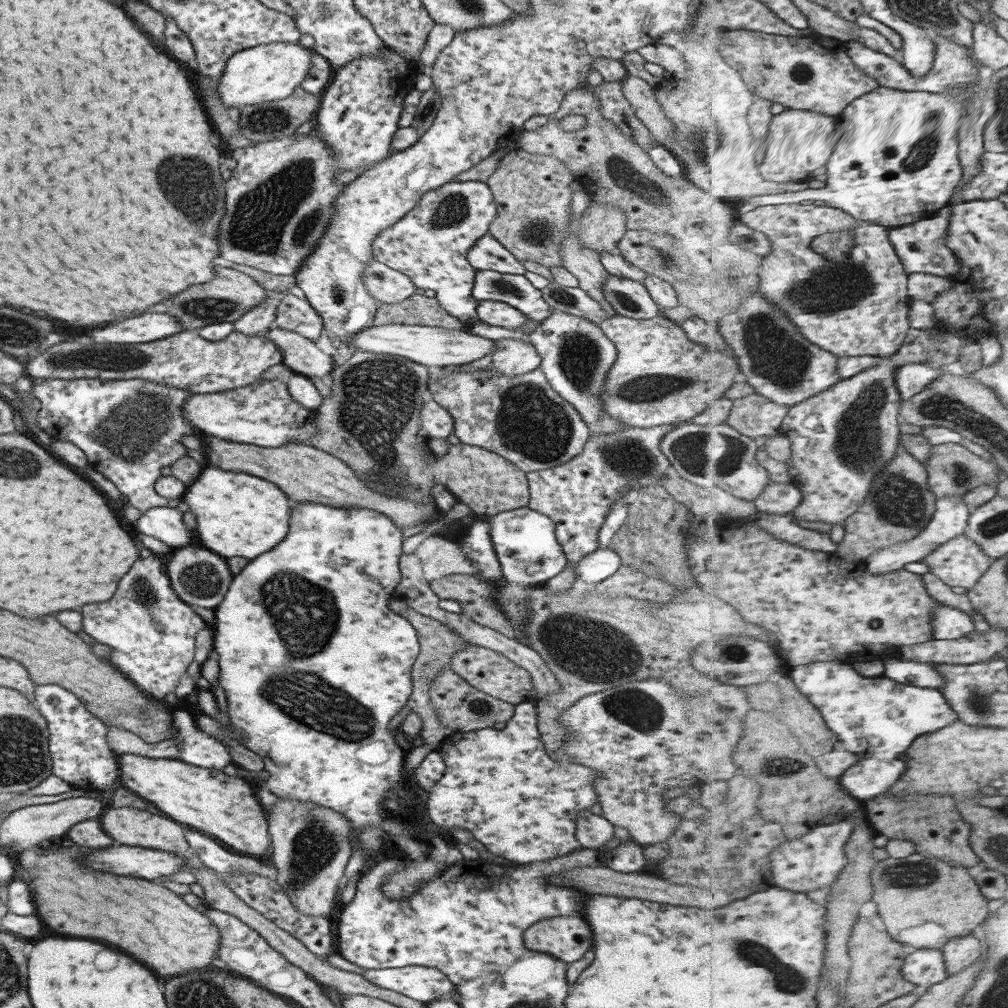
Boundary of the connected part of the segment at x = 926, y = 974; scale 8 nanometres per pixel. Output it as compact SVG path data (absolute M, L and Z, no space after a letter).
M934 948L917 949L910 954L903 972L910 982L926 987L939 985L950 976L943 949Z

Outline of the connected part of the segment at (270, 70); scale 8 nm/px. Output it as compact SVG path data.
M298 42L260 44L236 52L226 61L224 72L217 79L217 95L226 108L252 106L288 98L309 74L313 50Z

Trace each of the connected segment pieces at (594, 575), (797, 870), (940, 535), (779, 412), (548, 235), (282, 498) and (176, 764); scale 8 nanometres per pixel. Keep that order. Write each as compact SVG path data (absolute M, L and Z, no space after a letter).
M599 548L579 561L576 567L577 578L593 587L612 576L621 564L621 556L615 550Z
M844 820L840 824L815 826L811 832L797 839L788 839L781 844L770 856L775 882L780 888L796 892L809 893L814 896L826 893L842 876L842 870L848 866L846 844L854 832L854 823Z
M950 495L938 499L937 511L931 523L927 526L927 530L916 537L910 542L900 543L898 545L889 546L875 552L869 560L868 570L873 574L890 574L896 572L910 564L910 562L921 562L923 558L926 558L929 554L932 554L942 544L948 544L952 542L954 538L960 538L967 532L971 517L973 516L973 509L965 501L964 495Z
M756 394L735 402L728 424L751 437L775 437L781 433L790 413L790 406L777 404Z
M516 148L506 153L496 167L494 174L485 182L493 192L496 201L496 216L489 226L489 234L508 250L516 260L530 260L544 266L562 267L560 257L561 242L568 236L569 226L572 225L570 203L572 181L576 180L571 170L557 157L551 155L535 155L524 149Z
M203 468L182 499L196 516L195 537L204 547L221 557L244 557L249 560L272 550L290 532L290 500L275 484L244 472L226 472Z
M126 753L118 757L118 762L119 778L124 786L154 804L173 821L209 835L238 853L262 861L270 858L271 836L266 824L267 811L256 802L257 796L243 779L226 775L222 770L194 767L178 758L154 759Z

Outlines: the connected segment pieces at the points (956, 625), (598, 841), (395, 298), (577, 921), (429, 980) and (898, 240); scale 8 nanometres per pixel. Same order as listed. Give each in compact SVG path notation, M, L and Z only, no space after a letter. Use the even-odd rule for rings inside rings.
M940 603L935 608L933 616L935 638L938 640L961 639L977 631L973 616L960 608Z
M588 809L578 813L575 823L576 840L582 847L598 850L614 837L614 825Z
M375 257L363 269L362 284L378 305L396 304L416 294L417 287L406 274L376 261Z
M582 918L542 920L527 930L523 936L526 948L551 954L565 964L580 960L592 946L590 926Z
M406 966L402 968L365 969L364 978L389 991L421 1003L439 1000L453 991L453 982L437 968Z
M958 186L951 204L939 210L932 218L927 218L915 222L914 224L891 228L891 239L908 270L908 275L925 273L952 278L960 274L964 264L962 264L962 260L958 258L954 249L950 248L949 230L951 227L953 210L964 202L965 200L961 193L960 186Z

